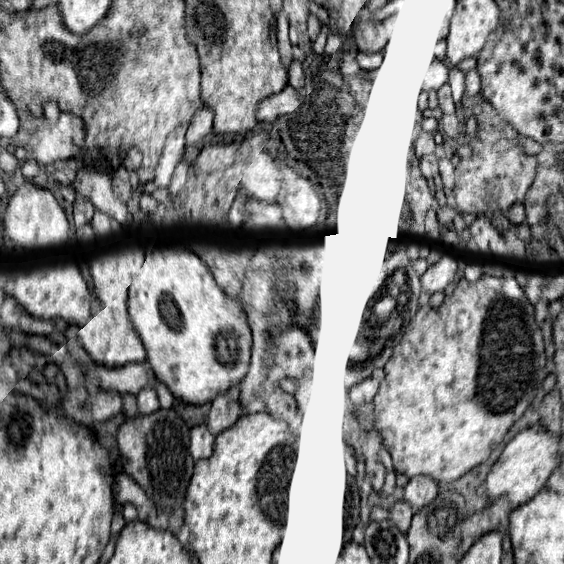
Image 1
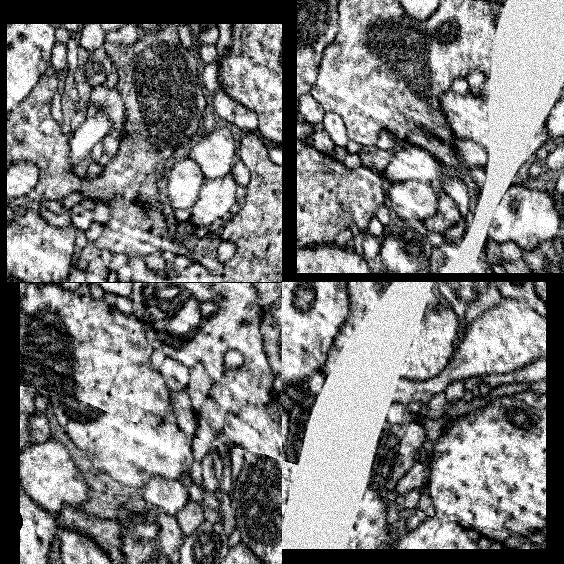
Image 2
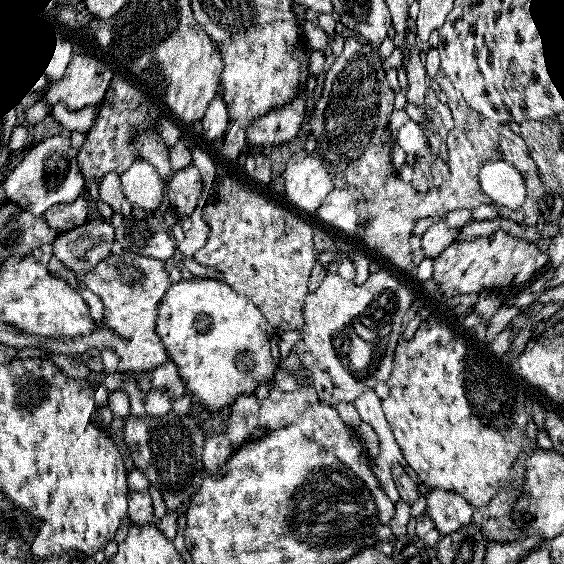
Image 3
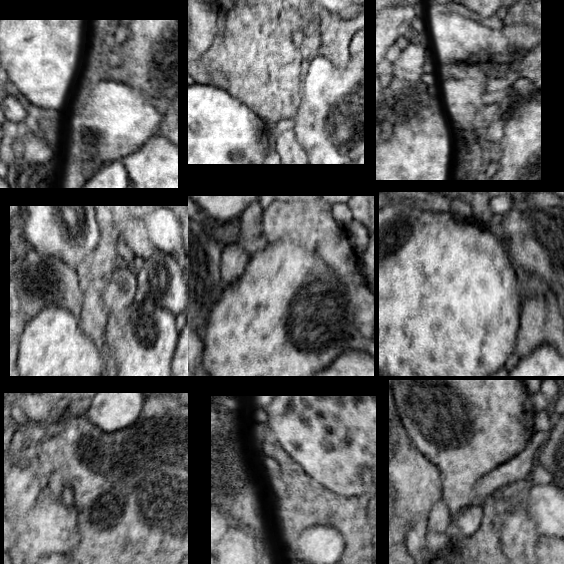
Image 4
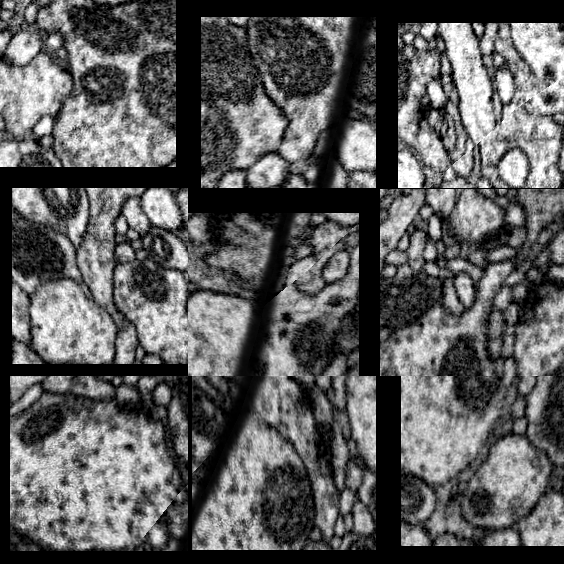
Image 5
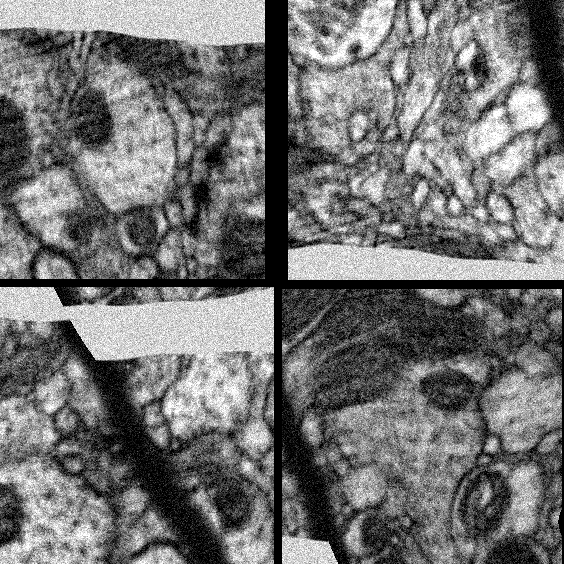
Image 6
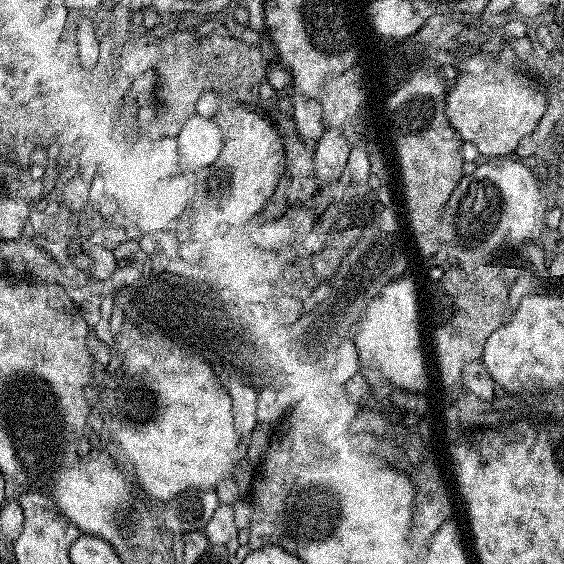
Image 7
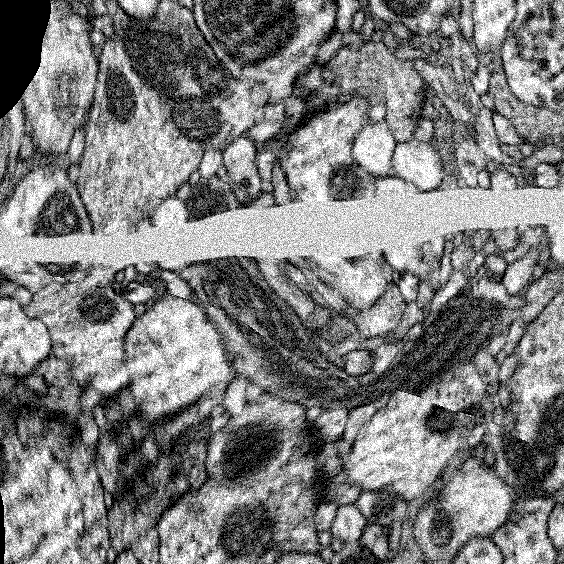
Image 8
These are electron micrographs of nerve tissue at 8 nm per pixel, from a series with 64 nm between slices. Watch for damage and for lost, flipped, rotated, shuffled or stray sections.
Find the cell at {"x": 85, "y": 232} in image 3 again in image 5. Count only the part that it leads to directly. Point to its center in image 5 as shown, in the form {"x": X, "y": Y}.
{"x": 125, "y": 253}

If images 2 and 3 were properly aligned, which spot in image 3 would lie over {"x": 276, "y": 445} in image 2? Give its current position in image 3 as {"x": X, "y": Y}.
{"x": 262, "y": 460}

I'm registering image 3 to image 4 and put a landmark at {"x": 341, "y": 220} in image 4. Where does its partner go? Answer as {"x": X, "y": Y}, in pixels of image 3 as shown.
{"x": 348, "y": 419}

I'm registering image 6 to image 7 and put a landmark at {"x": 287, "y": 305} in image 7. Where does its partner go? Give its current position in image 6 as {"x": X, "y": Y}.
{"x": 3, "y": 339}

